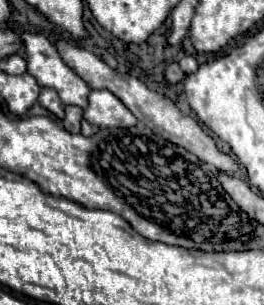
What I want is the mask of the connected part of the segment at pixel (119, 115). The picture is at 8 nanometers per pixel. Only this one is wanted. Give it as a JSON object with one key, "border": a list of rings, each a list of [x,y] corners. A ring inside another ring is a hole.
{"border":[[[93,89],[87,97],[87,109],[83,109],[83,119],[99,127],[133,127],[137,119],[129,109],[107,89]]]}

